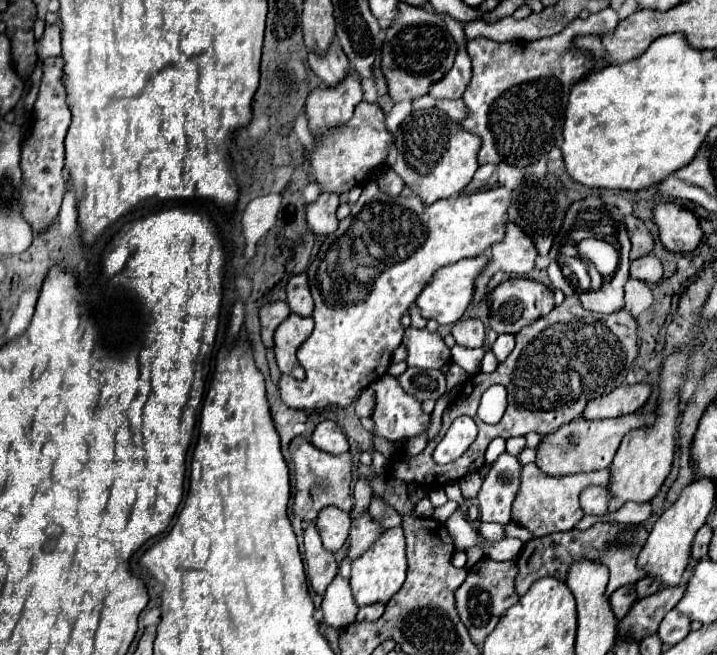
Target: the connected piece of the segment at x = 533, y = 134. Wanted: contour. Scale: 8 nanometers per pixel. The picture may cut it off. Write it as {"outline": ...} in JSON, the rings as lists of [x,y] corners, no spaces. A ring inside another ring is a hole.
{"outline":[[[605,8],[585,20],[575,18],[555,36],[533,42],[501,44],[485,38],[471,40],[467,44],[467,52],[473,62],[473,76],[461,96],[469,114],[459,124],[463,130],[477,134],[483,140],[477,162],[509,162],[511,166],[527,166],[541,158],[543,148],[545,154],[549,154],[553,146],[561,146],[561,126],[569,90],[597,64],[589,50],[575,48],[575,36],[611,34],[617,24],[617,12],[613,8]]]}

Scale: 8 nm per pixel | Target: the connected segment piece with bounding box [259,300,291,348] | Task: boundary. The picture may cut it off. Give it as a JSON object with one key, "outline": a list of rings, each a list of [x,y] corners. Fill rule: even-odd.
{"outline":[[[269,302],[265,306],[261,306],[259,310],[259,318],[261,318],[261,338],[265,346],[273,346],[273,332],[275,328],[289,316],[289,306],[287,302]]]}

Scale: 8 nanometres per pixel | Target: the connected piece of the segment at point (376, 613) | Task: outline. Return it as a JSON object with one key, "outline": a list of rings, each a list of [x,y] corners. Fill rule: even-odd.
{"outline":[[[371,604],[371,606],[359,608],[357,622],[373,622],[373,620],[379,620],[381,614],[383,614],[383,610],[385,610],[385,604]]]}

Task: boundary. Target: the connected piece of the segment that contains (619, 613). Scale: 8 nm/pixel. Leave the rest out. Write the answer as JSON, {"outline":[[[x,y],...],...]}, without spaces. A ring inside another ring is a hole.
{"outline":[[[623,586],[623,588],[615,590],[615,592],[609,596],[609,604],[611,604],[611,610],[615,612],[615,618],[617,618],[617,620],[623,618],[623,616],[629,612],[629,608],[631,608],[631,604],[633,604],[635,600],[637,600],[637,598],[635,598],[633,586]]]}

